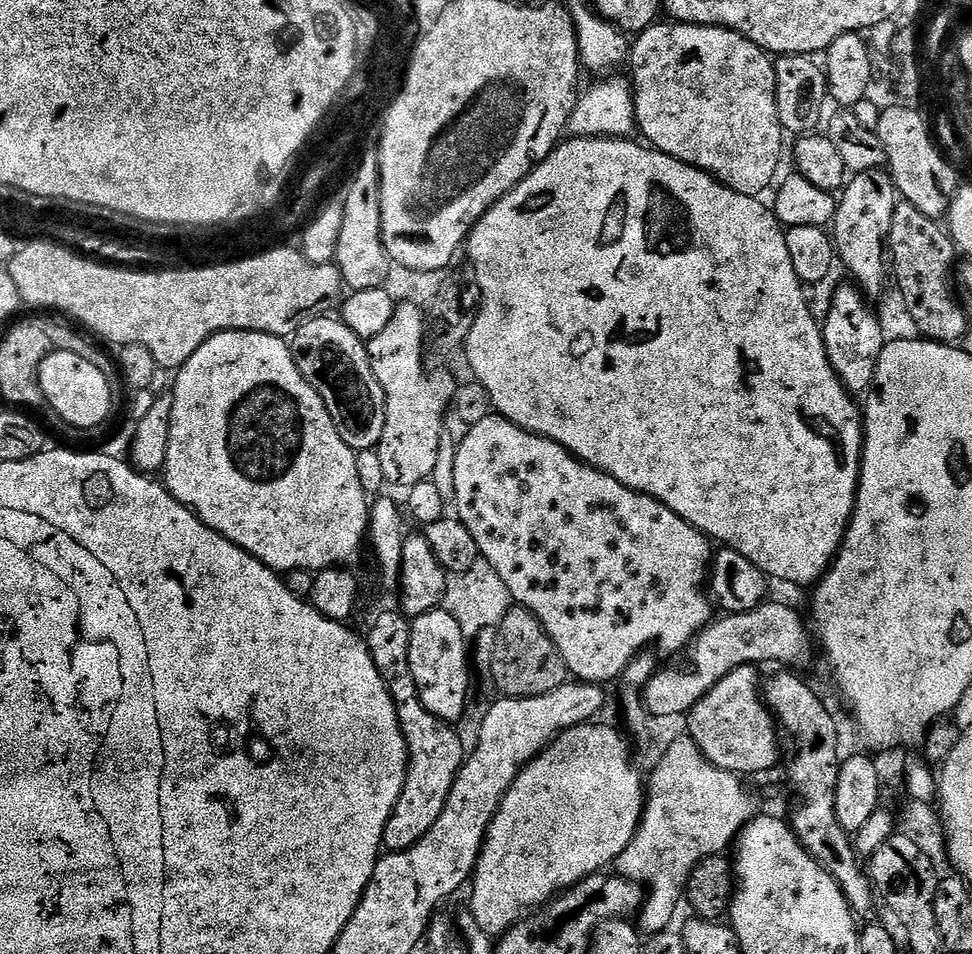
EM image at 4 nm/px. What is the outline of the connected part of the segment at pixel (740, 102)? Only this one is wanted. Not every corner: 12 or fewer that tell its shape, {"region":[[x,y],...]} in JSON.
{"region":[[725,28],[630,48],[651,147],[738,194],[773,187],[776,65]]}

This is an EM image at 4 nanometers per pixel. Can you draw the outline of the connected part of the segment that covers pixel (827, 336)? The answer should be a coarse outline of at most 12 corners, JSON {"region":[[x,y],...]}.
{"region":[[847,282],[822,331],[844,387],[867,393],[886,343],[865,293]]}

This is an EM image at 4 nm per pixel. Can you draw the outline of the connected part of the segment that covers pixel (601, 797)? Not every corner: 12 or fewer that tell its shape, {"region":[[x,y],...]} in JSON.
{"region":[[561,732],[500,803],[470,888],[499,938],[640,827],[625,733]]}

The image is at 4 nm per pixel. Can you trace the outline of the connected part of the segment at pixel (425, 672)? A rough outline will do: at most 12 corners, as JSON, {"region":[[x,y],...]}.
{"region":[[444,607],[411,621],[422,706],[455,725],[472,688],[470,640]]}

